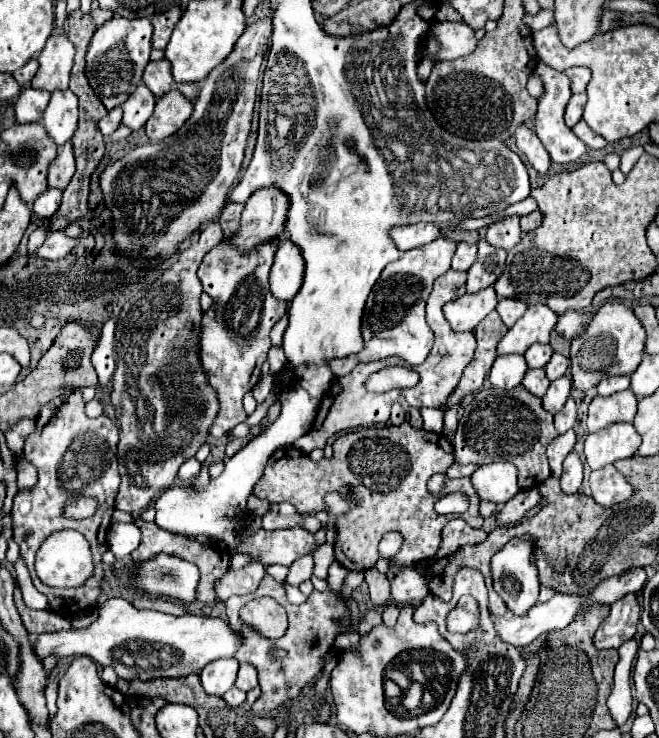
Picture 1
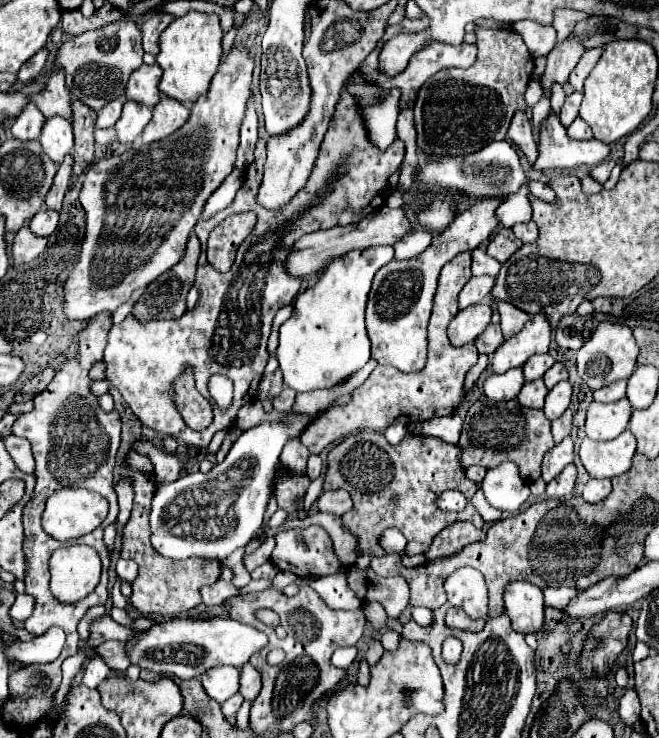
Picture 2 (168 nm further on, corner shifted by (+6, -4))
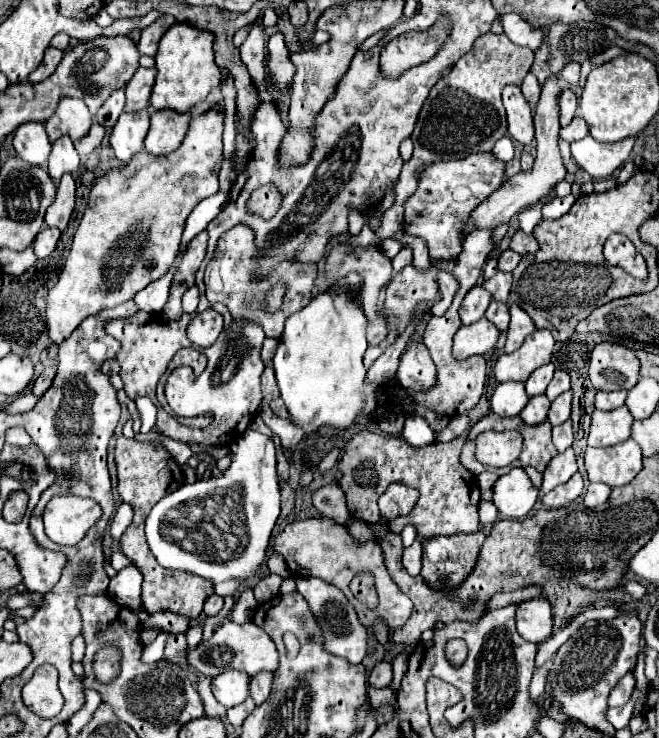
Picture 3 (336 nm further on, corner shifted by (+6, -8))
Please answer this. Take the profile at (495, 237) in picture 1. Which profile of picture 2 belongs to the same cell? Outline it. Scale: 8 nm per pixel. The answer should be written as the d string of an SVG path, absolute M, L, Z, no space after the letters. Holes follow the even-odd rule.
M503 228L503 230L499 230L499 232L491 238L491 242L489 242L489 246L487 246L487 252L489 252L489 256L493 256L495 260L505 262L505 260L507 260L513 252L517 252L521 246L523 246L523 242L517 240L509 228Z

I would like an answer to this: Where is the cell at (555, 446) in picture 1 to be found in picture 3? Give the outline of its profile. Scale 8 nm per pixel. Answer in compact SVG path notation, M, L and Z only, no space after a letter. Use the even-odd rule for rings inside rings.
M567 448L565 452L557 454L549 464L547 470L543 472L543 484L541 484L541 494L549 492L551 488L567 482L573 474L577 472L577 462L575 462L575 454L571 448Z

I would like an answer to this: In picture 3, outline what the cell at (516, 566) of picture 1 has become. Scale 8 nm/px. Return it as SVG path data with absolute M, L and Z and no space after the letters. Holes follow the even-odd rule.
M529 598L517 604L517 632L533 644L541 644L551 636L551 606L547 598Z

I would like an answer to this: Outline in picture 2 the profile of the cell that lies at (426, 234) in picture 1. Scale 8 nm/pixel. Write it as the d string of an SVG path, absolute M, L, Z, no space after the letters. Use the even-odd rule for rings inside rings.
M381 206L377 208L377 212L371 212L369 216L365 216L365 220L357 222L357 224L347 224L347 226L335 226L329 230L317 230L313 234L303 236L301 240L297 240L297 244L293 246L293 252L287 258L287 270L293 276L301 276L301 278L309 278L313 276L317 270L321 270L323 266L327 266L333 258L341 258L351 250L365 250L371 246L381 246L381 244L389 244L393 246L401 236L409 234L411 222L407 220L403 208L389 208L389 206Z

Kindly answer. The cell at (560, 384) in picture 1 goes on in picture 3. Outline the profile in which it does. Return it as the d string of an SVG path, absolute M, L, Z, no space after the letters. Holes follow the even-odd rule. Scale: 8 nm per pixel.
M571 390L563 392L561 396L557 396L553 402L551 402L551 408L549 408L549 416L547 420L557 426L561 422L565 422L571 414Z

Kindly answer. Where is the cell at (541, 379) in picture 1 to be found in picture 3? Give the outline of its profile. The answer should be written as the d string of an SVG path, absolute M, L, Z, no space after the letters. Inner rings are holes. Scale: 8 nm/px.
M539 394L539 396L533 396L529 398L529 402L525 404L525 408L521 410L521 418L527 422L527 424L539 424L539 422L545 422L547 420L547 410L549 410L549 400L545 394Z

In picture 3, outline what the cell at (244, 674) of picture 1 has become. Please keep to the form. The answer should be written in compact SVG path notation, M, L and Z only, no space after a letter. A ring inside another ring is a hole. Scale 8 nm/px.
M259 672L257 676L251 676L249 682L249 694L255 700L255 704L263 704L269 698L271 692L271 672Z

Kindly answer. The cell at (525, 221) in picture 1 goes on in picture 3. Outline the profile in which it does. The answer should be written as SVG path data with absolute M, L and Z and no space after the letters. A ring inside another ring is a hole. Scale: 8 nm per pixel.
M517 230L513 234L513 238L511 238L511 250L519 252L521 256L533 254L533 252L537 252L537 248L539 248L539 244L537 244L537 240L535 240L533 234L525 234L525 232Z

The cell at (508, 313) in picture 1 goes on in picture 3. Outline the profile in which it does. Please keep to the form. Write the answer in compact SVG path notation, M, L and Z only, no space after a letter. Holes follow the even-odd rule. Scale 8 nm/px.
M513 304L509 308L509 314L511 314L511 322L509 322L509 332L507 332L507 342L505 342L507 354L517 350L523 344L525 336L535 330L535 324L533 324L533 320L529 320L529 314L525 310L521 310L517 304Z

